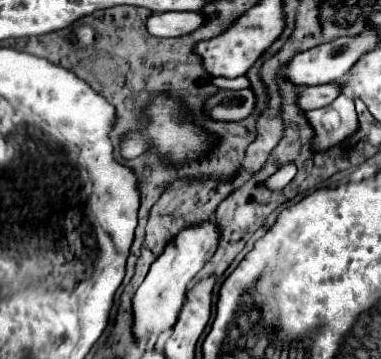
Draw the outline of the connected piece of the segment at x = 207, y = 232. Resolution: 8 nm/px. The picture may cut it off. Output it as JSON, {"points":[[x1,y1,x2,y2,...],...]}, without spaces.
{"points":[[214,218,212,222,202,222,202,226,188,226,186,230,182,230,182,234,178,234,178,238,172,238,168,242,166,250,152,264,146,280,140,284,134,296,136,338,144,338,146,330,150,330,150,334,162,334,162,330,166,330,176,322,188,284,198,276,202,266,212,258,216,248,218,248,218,226]]}

